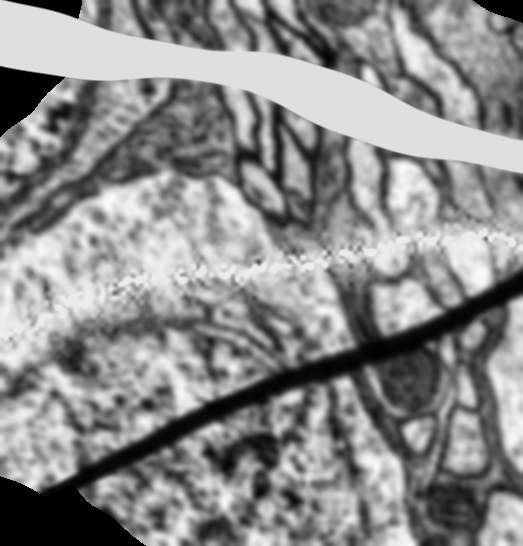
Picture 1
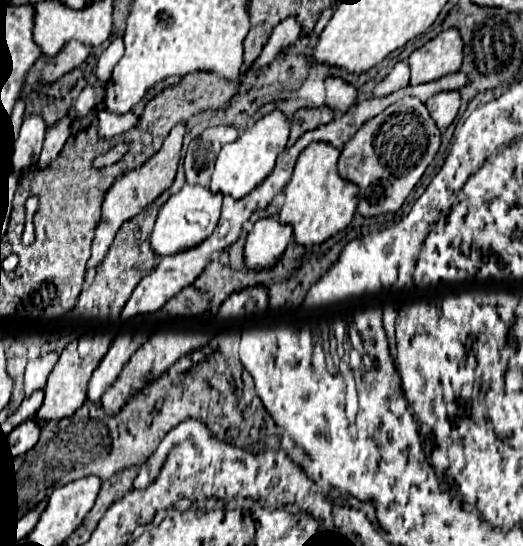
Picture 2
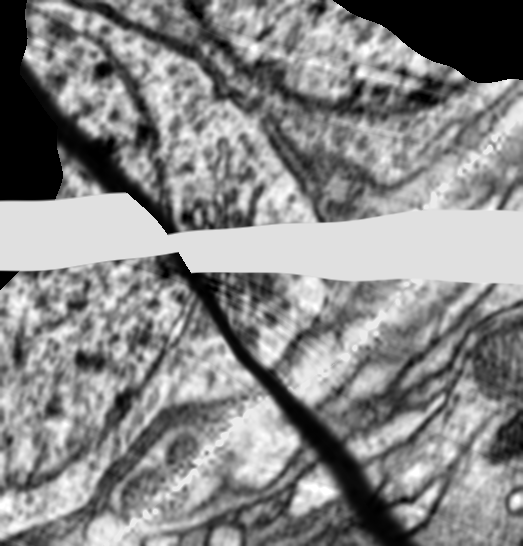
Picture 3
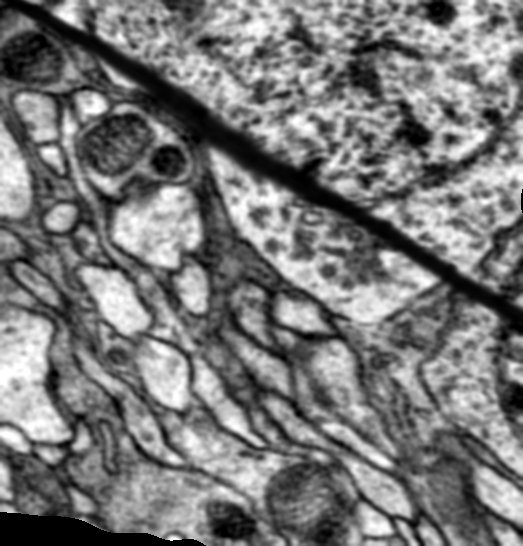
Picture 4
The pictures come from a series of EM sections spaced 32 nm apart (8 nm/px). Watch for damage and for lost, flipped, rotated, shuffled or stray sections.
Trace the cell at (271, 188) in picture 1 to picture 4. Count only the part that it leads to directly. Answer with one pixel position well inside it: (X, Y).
(293, 308)

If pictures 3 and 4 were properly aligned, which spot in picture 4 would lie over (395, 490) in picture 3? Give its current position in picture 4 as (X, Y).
(176, 426)

